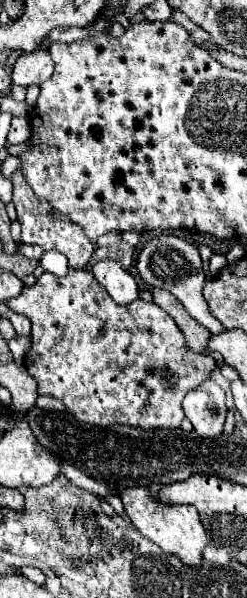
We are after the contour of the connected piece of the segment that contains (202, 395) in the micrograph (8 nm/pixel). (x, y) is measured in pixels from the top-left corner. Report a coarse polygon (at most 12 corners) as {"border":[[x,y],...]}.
{"border":[[211,379],[185,395],[183,413],[201,439],[219,437],[225,391]]}

